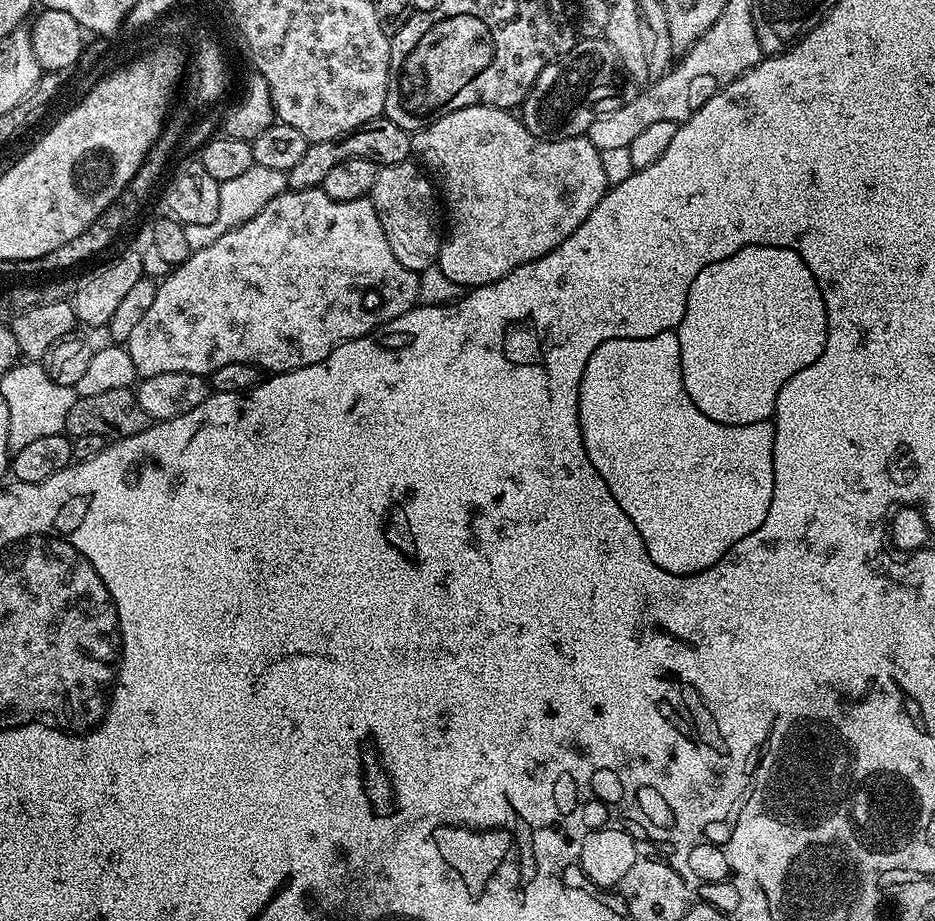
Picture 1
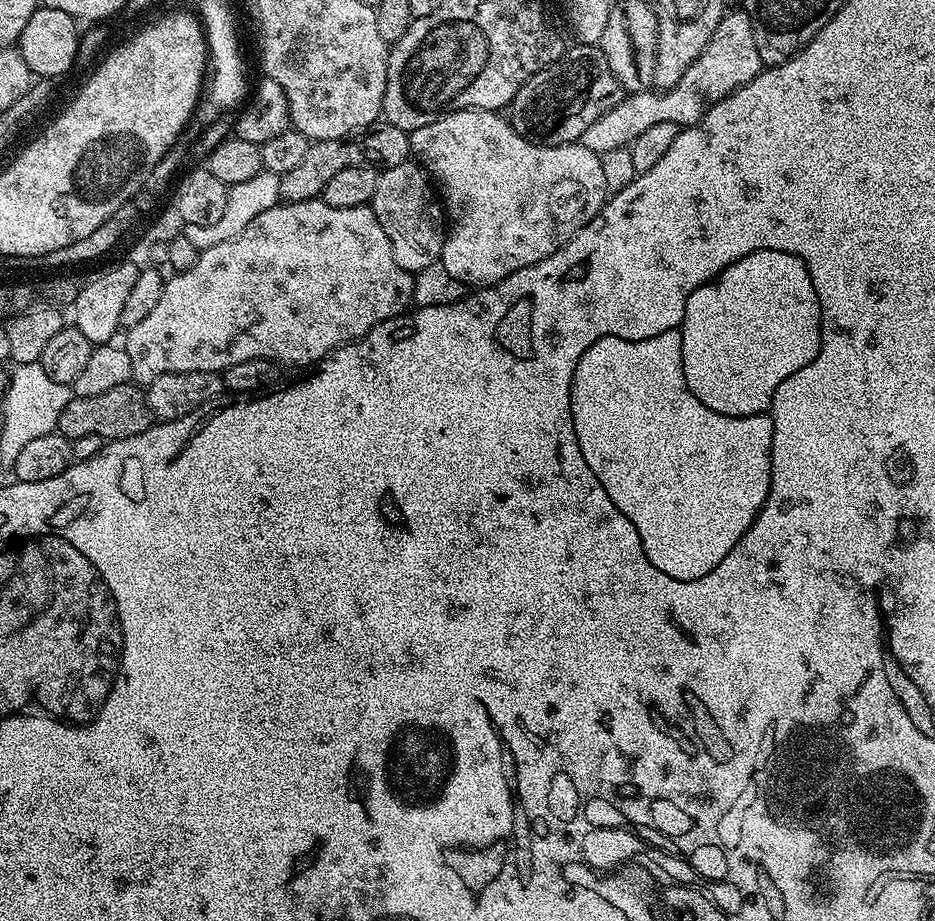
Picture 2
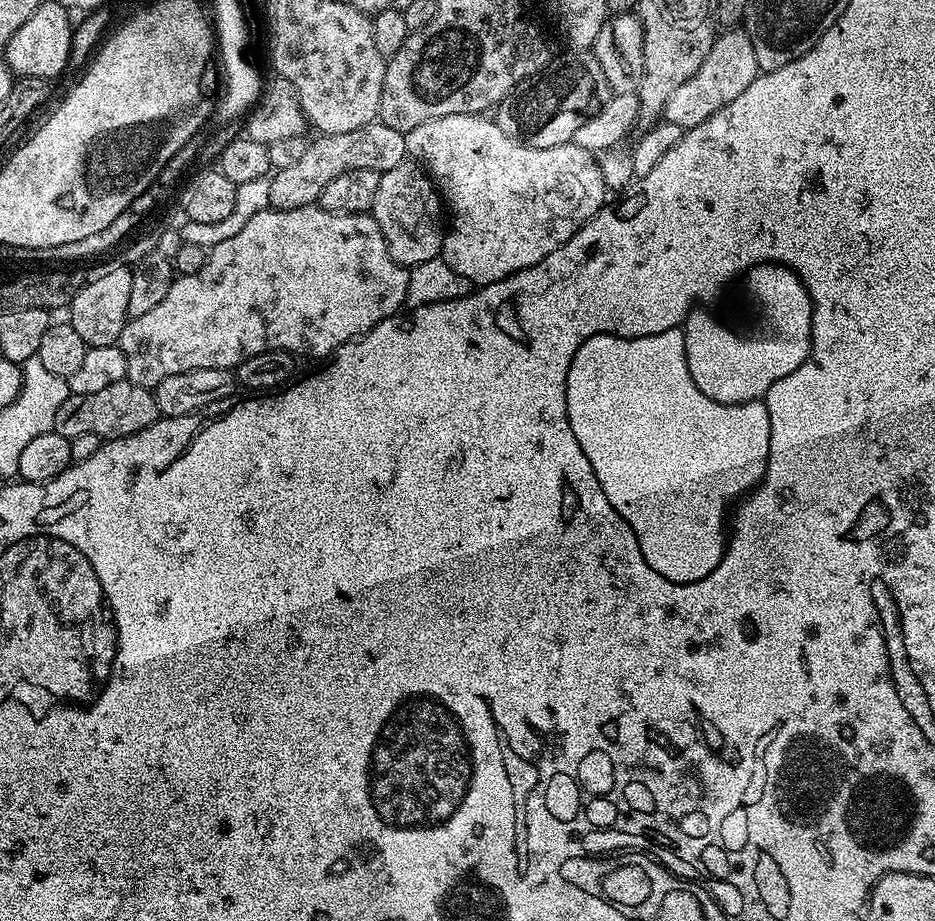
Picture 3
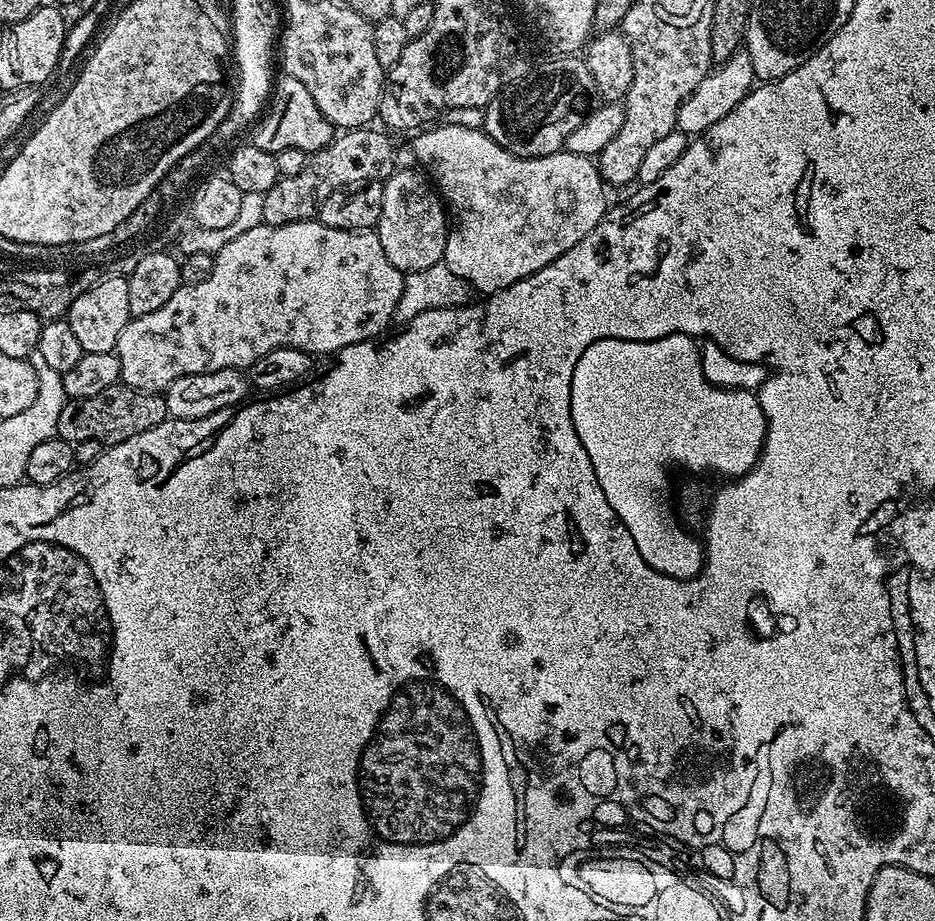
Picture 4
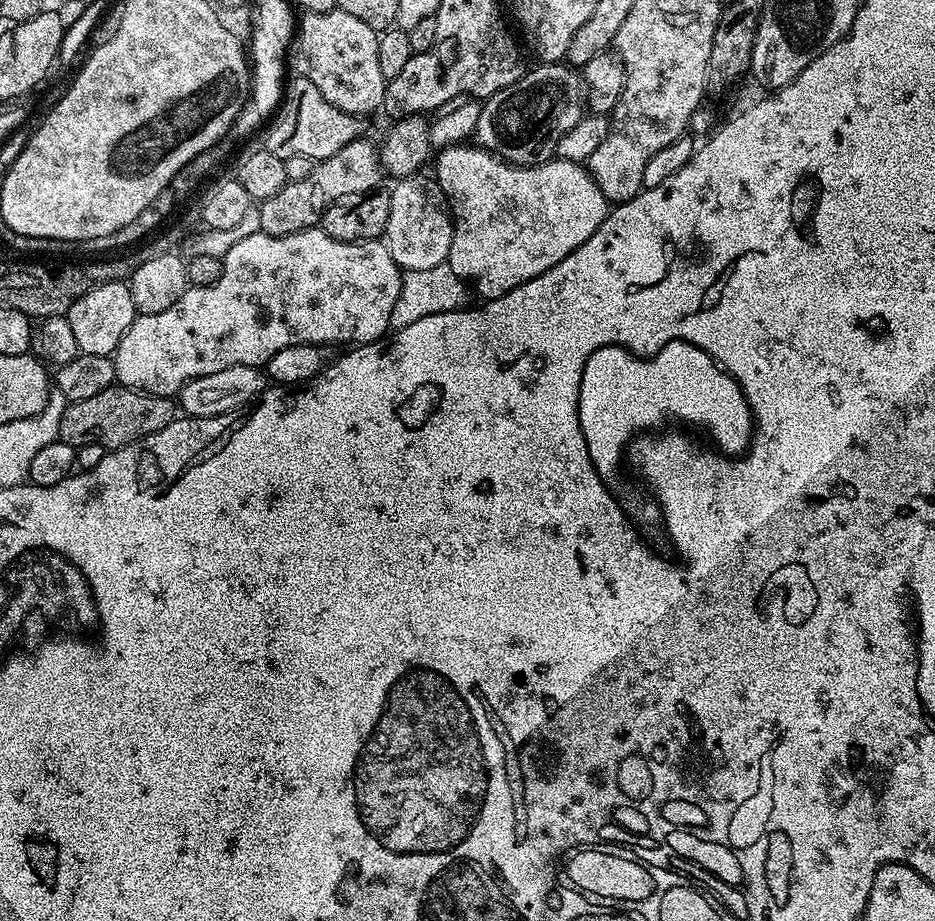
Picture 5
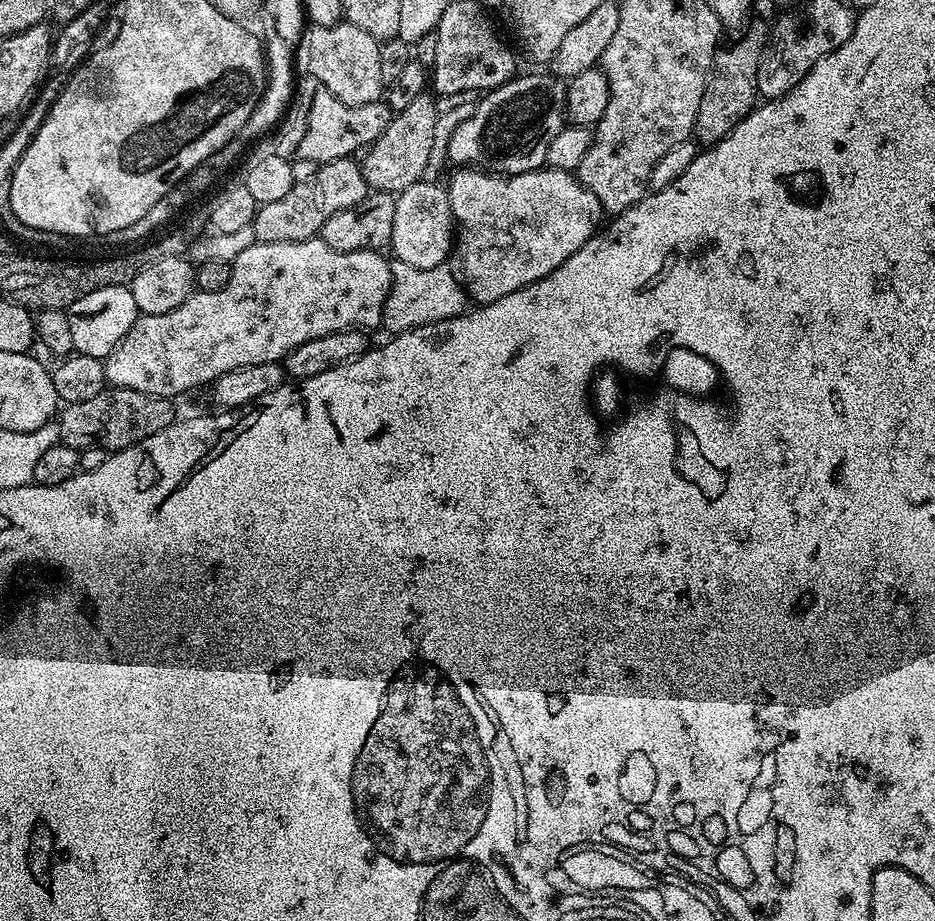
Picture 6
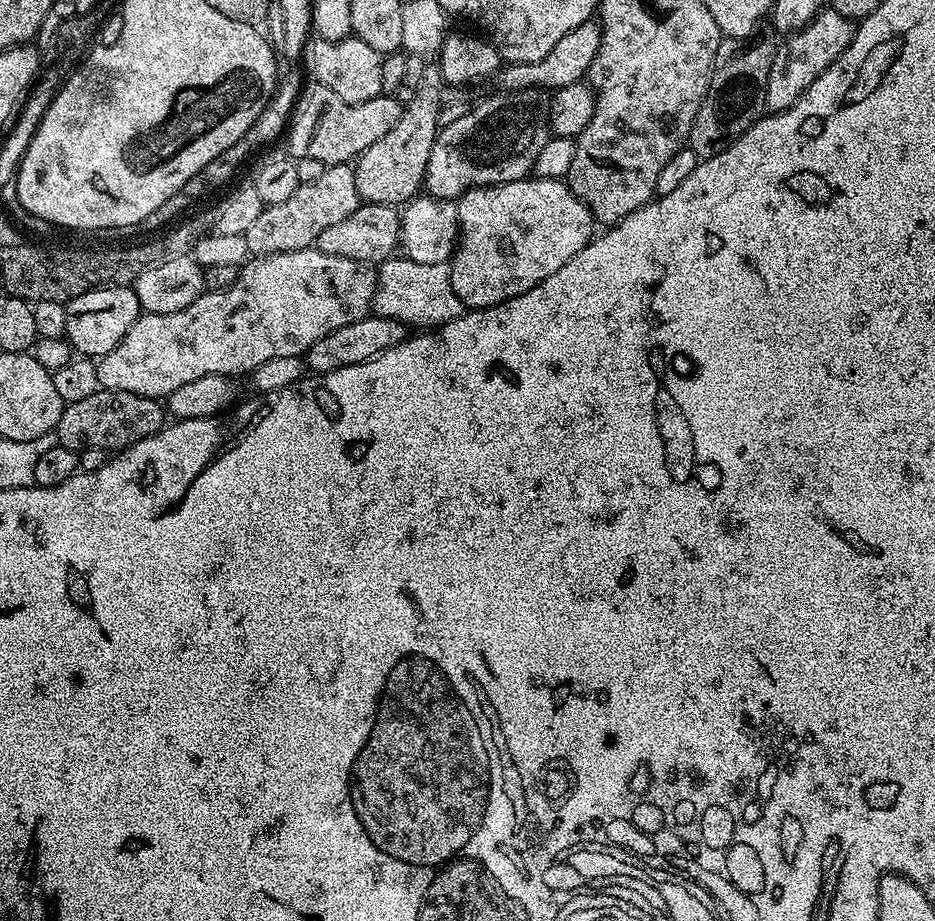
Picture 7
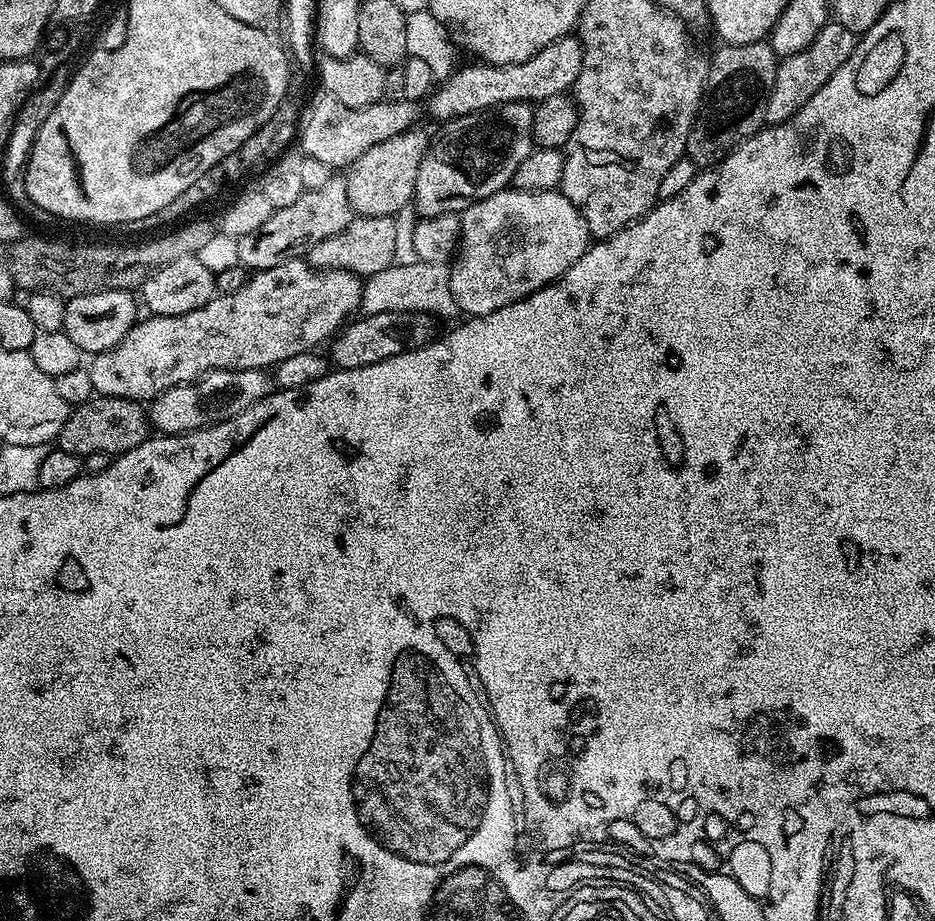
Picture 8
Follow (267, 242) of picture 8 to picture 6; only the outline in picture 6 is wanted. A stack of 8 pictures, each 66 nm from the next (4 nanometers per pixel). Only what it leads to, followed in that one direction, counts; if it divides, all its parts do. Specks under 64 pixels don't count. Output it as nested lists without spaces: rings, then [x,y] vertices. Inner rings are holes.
[[[352,156],[321,164],[310,182],[296,182],[284,197],[266,202],[256,209],[251,225],[259,242],[302,242],[319,237],[322,226],[338,210],[346,210],[369,194],[363,167]]]

